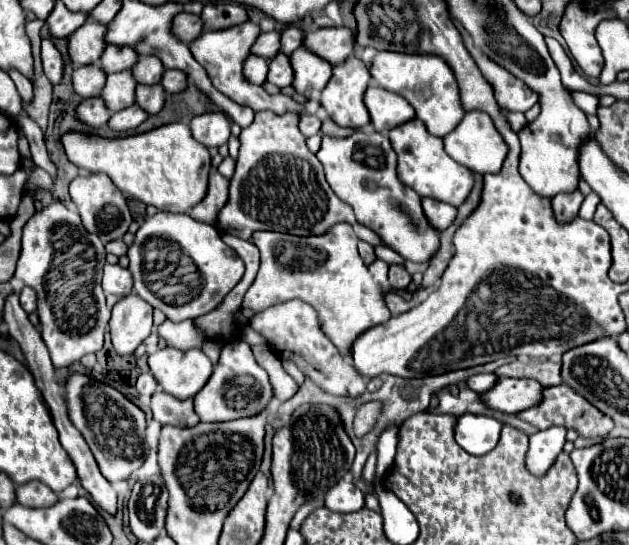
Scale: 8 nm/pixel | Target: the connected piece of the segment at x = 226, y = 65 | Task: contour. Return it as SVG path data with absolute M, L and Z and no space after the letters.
M246 21L244 25L230 27L230 29L224 29L224 31L204 31L200 35L200 39L194 39L194 43L190 43L190 51L196 57L196 61L200 61L200 65L208 71L212 85L220 93L224 93L226 97L236 101L238 105L252 107L254 111L270 109L278 115L288 113L288 111L302 111L302 105L294 103L290 97L268 95L260 85L252 85L242 77L242 61L248 57L248 49L254 43L254 39L258 37L258 33L260 33L260 25L254 23L254 21Z

